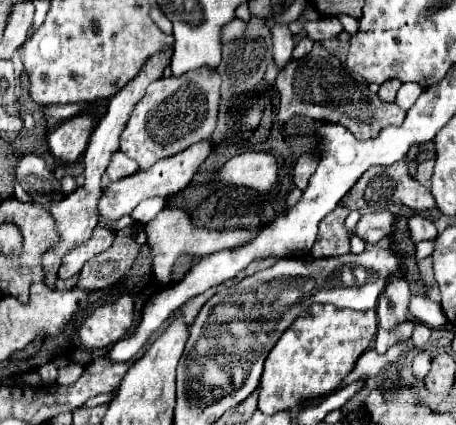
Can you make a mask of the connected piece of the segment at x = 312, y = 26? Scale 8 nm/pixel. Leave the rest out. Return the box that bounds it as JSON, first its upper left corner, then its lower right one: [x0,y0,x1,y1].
[304,18,344,42]

